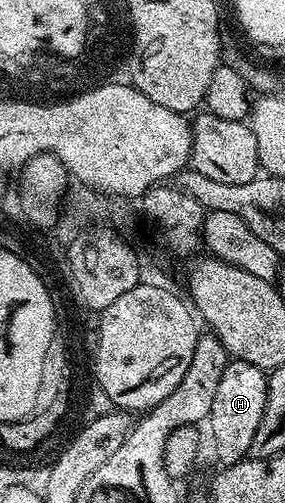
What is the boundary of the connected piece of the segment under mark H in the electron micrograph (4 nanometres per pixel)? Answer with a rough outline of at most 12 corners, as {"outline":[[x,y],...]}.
{"outline":[[231,359],[208,418],[219,466],[250,457],[267,370]]}

